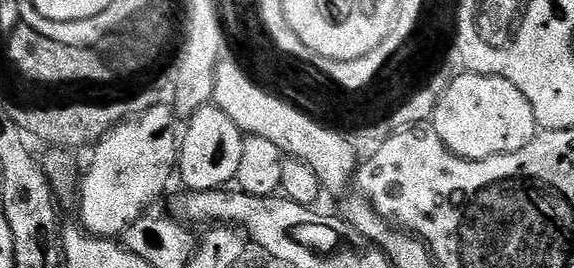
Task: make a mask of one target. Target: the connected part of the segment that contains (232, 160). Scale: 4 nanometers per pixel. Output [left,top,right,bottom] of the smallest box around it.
[177,103,244,193]

